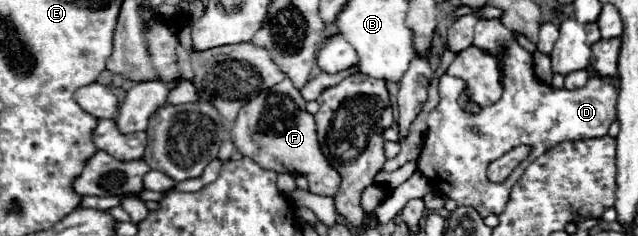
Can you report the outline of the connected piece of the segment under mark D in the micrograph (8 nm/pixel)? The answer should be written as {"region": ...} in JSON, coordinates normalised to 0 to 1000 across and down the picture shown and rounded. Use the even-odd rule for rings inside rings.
{"region":[[[748,85],[741,186],[782,246],[782,288],[788,314],[788,407],[776,441],[755,458],[748,483],[738,483],[719,441],[719,407],[732,373],[729,339],[713,322],[691,322],[691,432],[672,483],[672,551],[654,678],[654,720],[685,814],[710,839],[716,873],[745,881],[751,915],[760,924],[766,907],[782,915],[792,890],[804,780],[813,763],[823,712],[861,627],[889,593],[951,576],[958,517],[964,517],[967,373],[942,322],[926,322],[914,373],[901,381],[870,373],[848,347],[835,305],[832,220],[810,186],[807,144],[798,136],[785,85]],[[817,610],[835,619],[829,669],[820,678],[810,720],[804,720],[798,763],[785,780],[766,780],[763,703]]]}

